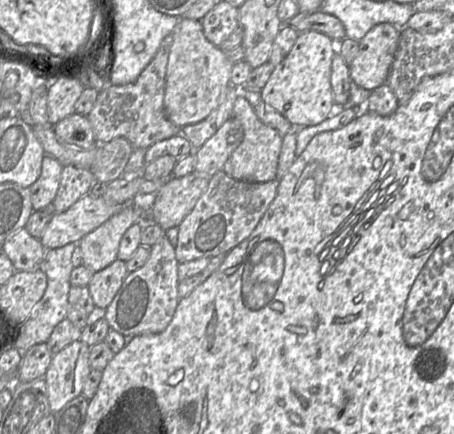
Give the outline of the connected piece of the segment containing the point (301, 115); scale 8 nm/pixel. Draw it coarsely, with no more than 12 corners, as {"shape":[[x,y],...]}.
{"shape":[[301,32],[261,90],[297,129],[335,111],[337,44]]}

